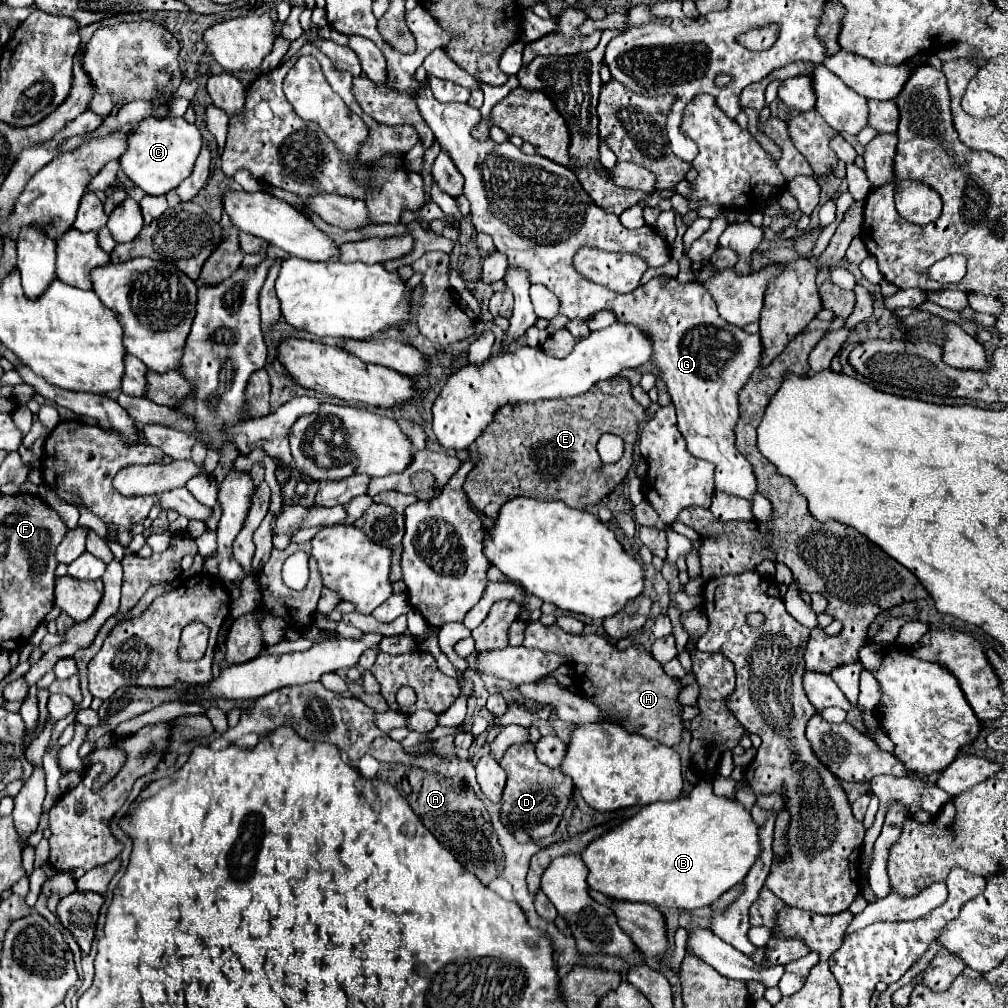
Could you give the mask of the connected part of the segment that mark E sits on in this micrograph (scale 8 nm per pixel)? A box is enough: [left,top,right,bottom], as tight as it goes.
[464,378,646,520]

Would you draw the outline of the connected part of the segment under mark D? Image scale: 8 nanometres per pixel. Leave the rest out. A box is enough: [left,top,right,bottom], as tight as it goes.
[498,742,572,840]

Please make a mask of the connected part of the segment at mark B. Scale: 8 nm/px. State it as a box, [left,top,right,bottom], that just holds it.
[582,780,762,910]

